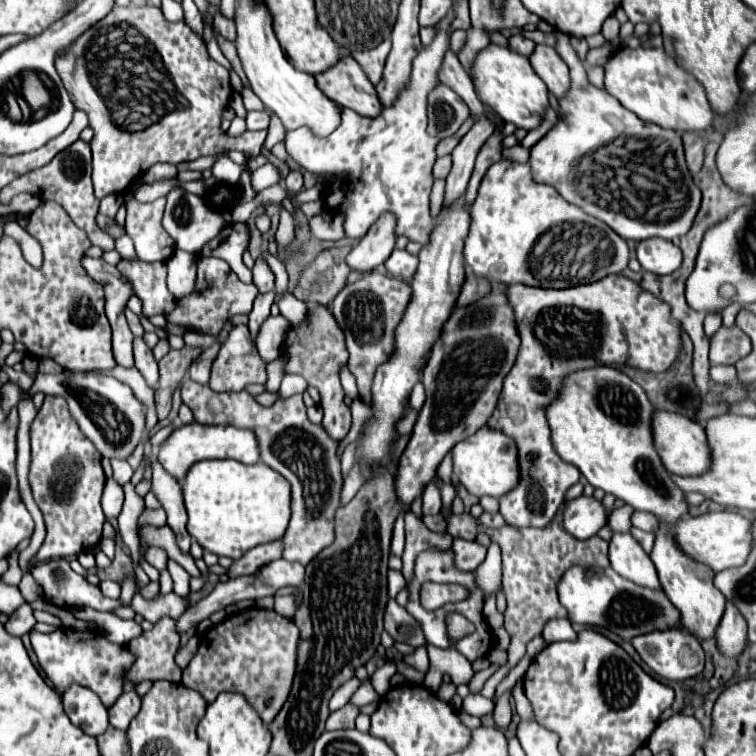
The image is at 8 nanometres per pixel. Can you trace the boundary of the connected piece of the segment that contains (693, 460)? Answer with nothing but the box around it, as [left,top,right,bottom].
[655,409,711,475]

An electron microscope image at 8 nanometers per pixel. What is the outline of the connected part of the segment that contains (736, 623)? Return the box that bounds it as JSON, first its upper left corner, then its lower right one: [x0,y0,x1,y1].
[715,603,747,657]

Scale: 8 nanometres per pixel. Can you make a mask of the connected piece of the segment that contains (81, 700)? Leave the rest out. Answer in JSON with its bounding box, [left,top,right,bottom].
[63,685,109,737]

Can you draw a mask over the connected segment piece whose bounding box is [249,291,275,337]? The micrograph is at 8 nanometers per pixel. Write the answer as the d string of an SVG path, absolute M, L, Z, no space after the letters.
M275 291L263 293L263 295L259 293L259 295L257 295L257 299L255 299L255 303L253 303L253 311L249 313L249 331L251 331L253 337L257 335L261 323L269 317L269 307L273 305L273 299L275 299Z

